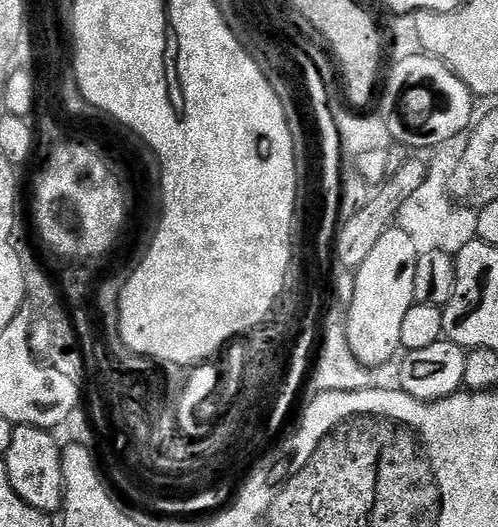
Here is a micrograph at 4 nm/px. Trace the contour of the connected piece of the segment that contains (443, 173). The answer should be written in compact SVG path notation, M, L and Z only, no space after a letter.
M462 133L454 138L448 138L447 141L431 149L427 159L427 178L424 186L404 202L398 213L399 227L414 237L414 240L429 252L446 252L455 256L468 246L468 243L478 239L477 211L472 208L460 209L463 207L454 205L450 195L451 178L456 174L457 167L464 158L468 140L469 137Z

